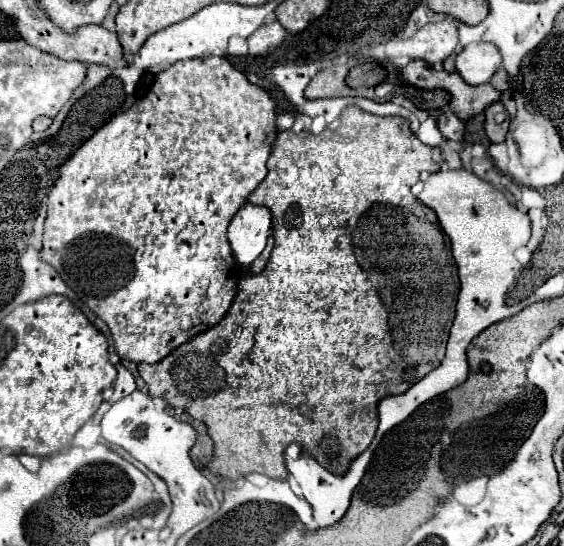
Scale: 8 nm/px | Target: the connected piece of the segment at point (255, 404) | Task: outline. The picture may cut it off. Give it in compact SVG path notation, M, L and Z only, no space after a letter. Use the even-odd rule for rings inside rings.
M348 106L342 110L340 126L336 130L324 130L320 134L310 132L294 132L284 130L278 132L278 138L272 144L272 152L268 158L268 176L258 184L258 188L250 194L252 204L264 204L272 212L272 232L276 246L270 254L266 268L256 276L246 276L240 280L240 290L226 312L226 316L196 338L178 346L168 358L156 364L138 364L138 372L148 386L150 396L164 398L174 408L184 408L192 418L202 420L208 426L208 434L216 444L216 452L208 470L228 480L238 480L252 472L266 474L270 478L286 480L286 464L284 450L288 444L296 442L302 446L306 454L312 454L320 464L336 476L344 476L348 472L348 464L362 454L378 426L376 406L380 398L406 392L412 384L422 380L430 370L438 368L446 346L438 346L438 340L426 340L434 332L434 316L444 316L444 308L452 308L458 296L458 270L450 254L450 242L444 230L438 224L436 214L424 206L412 192L412 184L420 180L422 172L438 172L442 168L440 148L432 148L422 144L416 134L410 130L410 120L400 116L380 118L360 110L358 106ZM412 346L418 346L418 352L410 352Z

